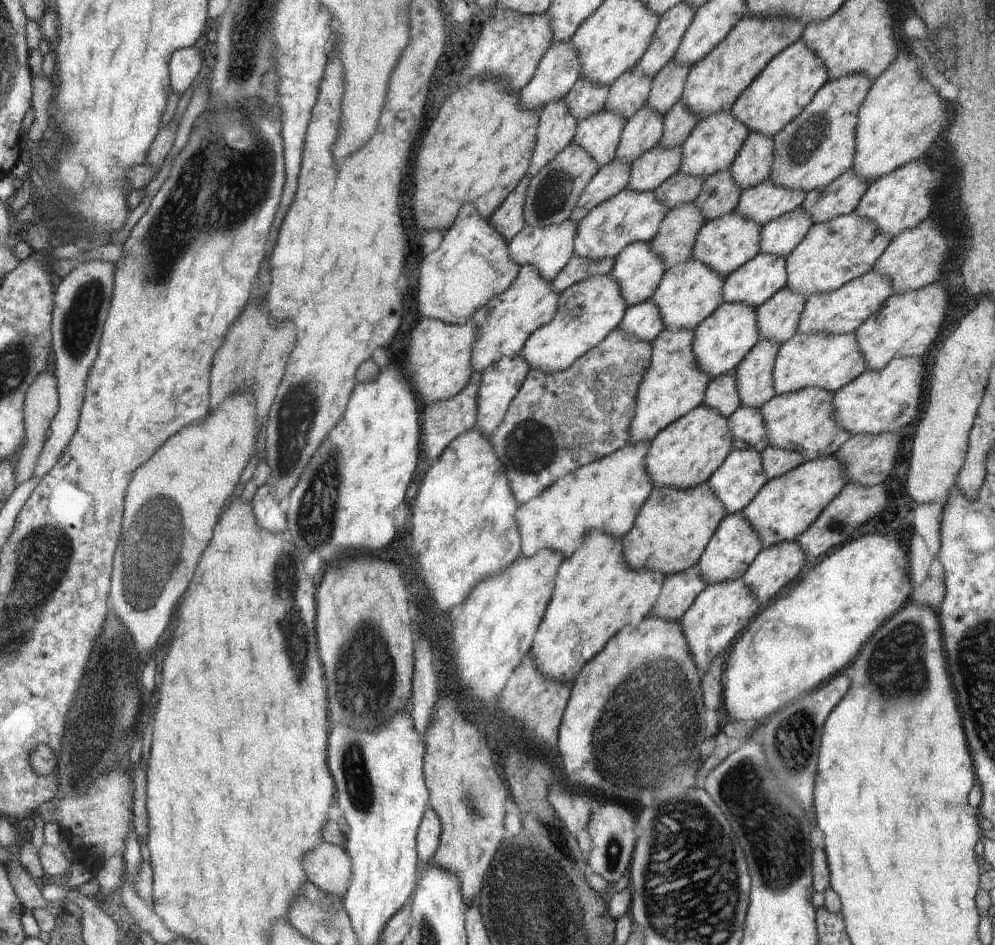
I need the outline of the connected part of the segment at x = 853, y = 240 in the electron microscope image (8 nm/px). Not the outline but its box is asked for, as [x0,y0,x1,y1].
[785,210,892,298]

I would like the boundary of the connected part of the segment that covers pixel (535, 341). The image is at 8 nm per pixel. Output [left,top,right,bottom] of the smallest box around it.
[520,273,628,371]

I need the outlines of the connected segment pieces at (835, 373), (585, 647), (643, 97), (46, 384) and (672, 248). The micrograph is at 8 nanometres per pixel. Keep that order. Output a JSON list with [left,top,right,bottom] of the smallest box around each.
[[775,333,868,394],[532,530,668,682],[606,67,653,120],[17,372,61,484],[651,201,705,268]]

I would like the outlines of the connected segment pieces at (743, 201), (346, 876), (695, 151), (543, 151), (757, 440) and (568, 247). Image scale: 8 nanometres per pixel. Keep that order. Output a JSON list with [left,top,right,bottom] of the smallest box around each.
[[736,179,805,226],[303,841,351,898],[679,111,750,178],[527,99,579,178],[727,404,769,454],[509,218,578,281]]

